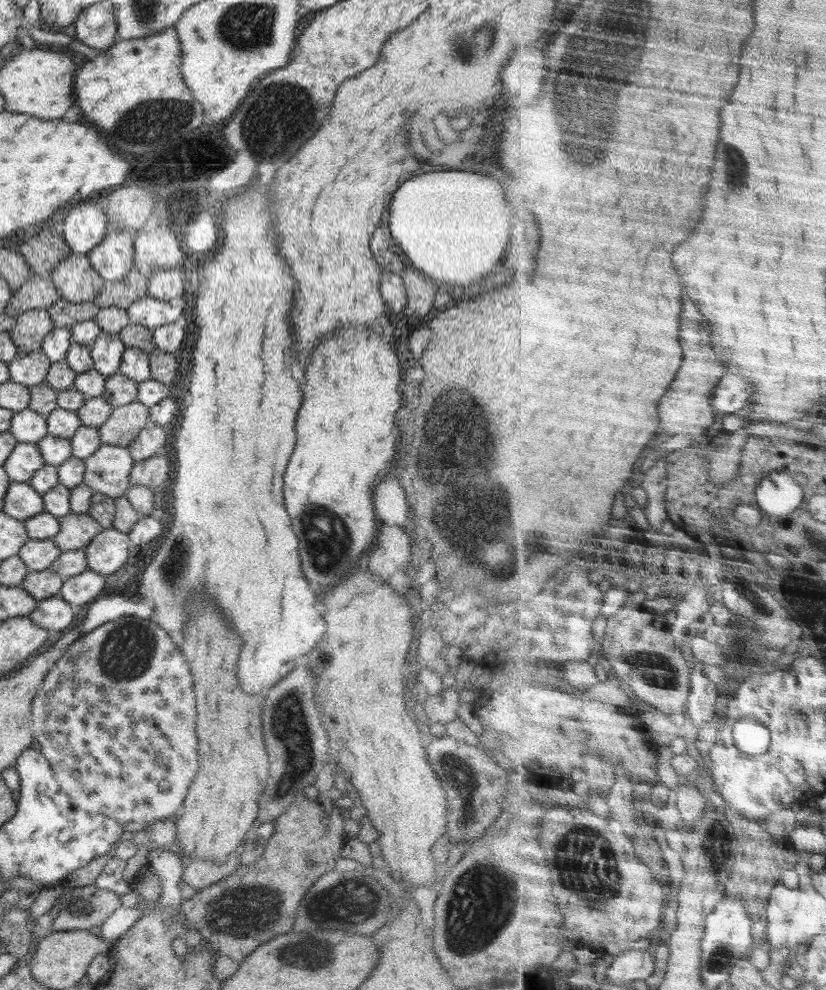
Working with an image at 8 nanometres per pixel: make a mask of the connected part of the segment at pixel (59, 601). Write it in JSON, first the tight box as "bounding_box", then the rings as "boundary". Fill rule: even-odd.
{"bounding_box":[28,597,74,631],"boundary":[[[51,597],[37,602],[36,608],[28,615],[34,624],[47,631],[62,630],[74,622],[74,612],[61,597]]]}

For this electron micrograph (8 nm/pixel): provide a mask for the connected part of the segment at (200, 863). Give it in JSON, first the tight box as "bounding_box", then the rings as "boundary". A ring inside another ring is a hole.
{"bounding_box":[183,853,239,891],"boundary":[[[230,853],[223,863],[209,863],[200,857],[192,857],[183,867],[183,882],[192,886],[196,891],[210,886],[227,875],[231,875],[239,861],[238,853]]]}

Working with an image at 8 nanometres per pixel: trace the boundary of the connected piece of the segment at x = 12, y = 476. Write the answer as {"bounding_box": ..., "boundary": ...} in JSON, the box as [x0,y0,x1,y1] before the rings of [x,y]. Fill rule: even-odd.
{"bounding_box":[3,443,45,483],"boundary":[[[16,443],[3,464],[10,482],[28,483],[32,475],[45,465],[37,443]]]}

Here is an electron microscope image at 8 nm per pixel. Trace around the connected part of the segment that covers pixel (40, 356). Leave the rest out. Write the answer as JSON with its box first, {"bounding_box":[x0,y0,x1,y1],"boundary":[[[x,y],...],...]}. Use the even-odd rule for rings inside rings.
{"bounding_box":[7,350,51,387],"boundary":[[[42,350],[22,355],[17,354],[7,363],[10,380],[27,387],[45,382],[51,363]]]}

